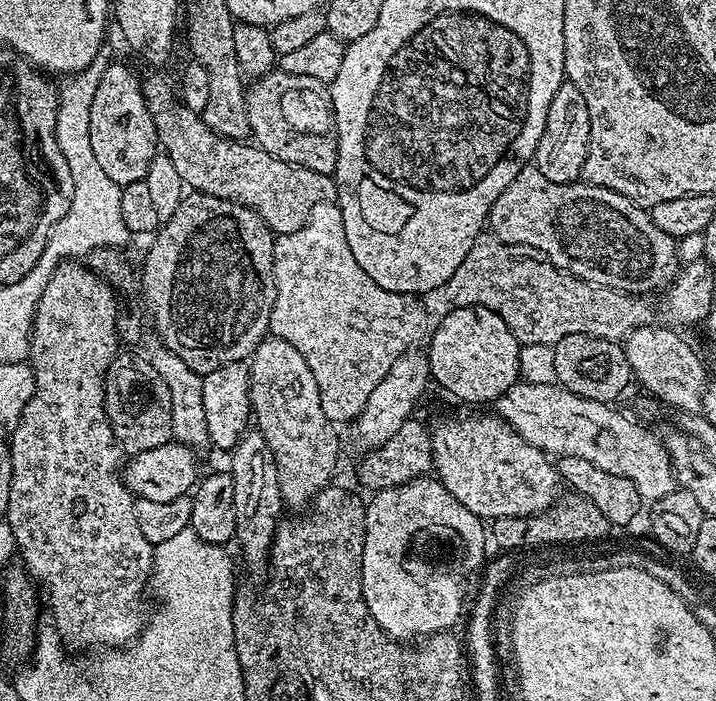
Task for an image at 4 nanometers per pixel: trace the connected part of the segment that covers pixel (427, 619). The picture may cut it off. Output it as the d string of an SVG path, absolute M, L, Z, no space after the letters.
M431 475L419 476L417 480L411 480L393 488L384 488L371 498L373 500L369 499L366 504L368 513L364 523L366 534L364 535L364 549L362 550L362 594L374 622L378 622L378 626L385 634L401 642L416 642L425 636L433 636L435 632L447 632L455 629L457 627L455 624L459 620L461 623L466 612L464 591L468 588L468 579L472 575L475 577L481 571L486 560L486 555L484 556L485 521L481 520L479 516L470 514L470 510L466 510L466 506L462 506L462 502L458 502L458 498L454 498L454 494L450 494L450 490L446 490L446 486L442 486L439 479L433 478Z

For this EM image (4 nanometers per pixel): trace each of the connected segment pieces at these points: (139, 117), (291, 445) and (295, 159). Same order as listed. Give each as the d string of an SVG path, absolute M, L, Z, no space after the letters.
M109 63L102 74L98 90L95 91L94 102L90 109L90 147L94 150L94 158L102 171L118 185L143 180L150 170L150 162L158 154L156 127L150 118L150 110L146 110L146 98L142 94L141 77L135 76L124 64Z
M269 335L260 341L259 346L252 351L248 369L248 401L250 403L250 412L254 417L255 427L266 438L266 446L270 446L270 454L274 454L274 466L278 466L278 482L280 489L284 495L285 505L289 509L300 508L296 510L304 510L309 507L310 501L318 495L323 488L329 487L333 483L332 475L336 472L336 463L340 460L340 440L342 444L342 436L338 433L337 425L333 424L330 418L326 418L326 413L322 411L322 398L318 394L318 382L314 382L314 374L310 374L310 366L306 366L306 358L302 358L302 354L298 354L298 350L294 350L294 346L290 346L290 342L280 340L276 336Z
M273 70L251 81L250 87L246 92L248 98L248 117L250 118L250 136L259 147L264 148L270 154L274 154L274 158L278 158L287 164L296 164L299 168L309 168L318 174L326 174L332 176L335 173L336 164L338 165L338 157L336 155L336 113L332 111L332 94L329 85L318 78L310 78L309 76L299 76L298 74L290 74L283 70Z

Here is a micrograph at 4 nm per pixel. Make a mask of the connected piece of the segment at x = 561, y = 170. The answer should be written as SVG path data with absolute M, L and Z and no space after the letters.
M567 80L560 84L554 99L550 102L549 113L546 114L546 130L542 130L542 138L536 147L534 167L542 170L550 182L575 184L584 175L588 139L590 138L590 112L578 86Z

